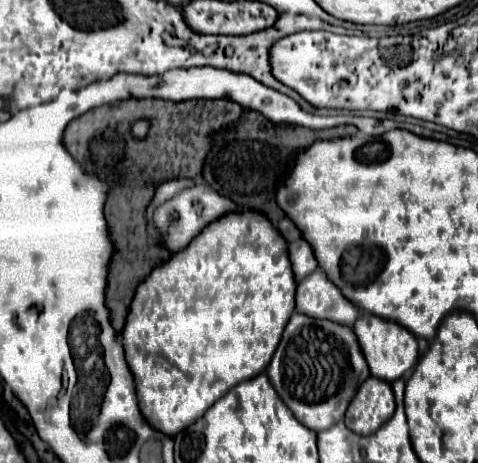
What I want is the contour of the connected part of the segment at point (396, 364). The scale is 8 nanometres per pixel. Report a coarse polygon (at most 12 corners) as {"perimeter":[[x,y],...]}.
{"perimeter":[[364,312],[354,334],[374,378],[394,382],[418,362],[416,338]]}

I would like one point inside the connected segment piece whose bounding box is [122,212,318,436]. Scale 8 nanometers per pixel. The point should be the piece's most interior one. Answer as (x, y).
(211, 317)

